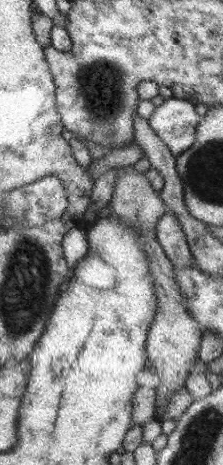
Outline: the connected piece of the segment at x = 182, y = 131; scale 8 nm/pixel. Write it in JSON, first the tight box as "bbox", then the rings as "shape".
{"bbox":[148,96,202,157],"shape":[[[173,96],[155,107],[148,121],[155,134],[177,157],[193,146],[202,117],[195,111],[192,102]]]}

